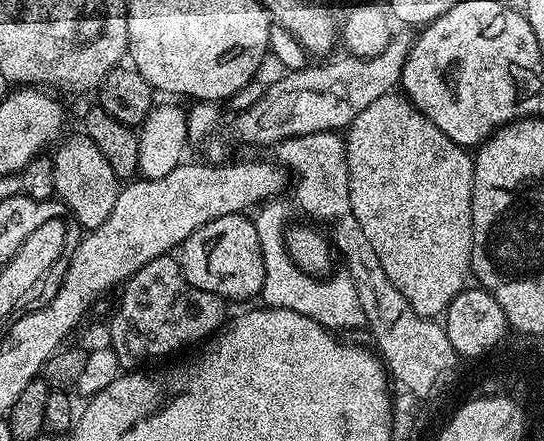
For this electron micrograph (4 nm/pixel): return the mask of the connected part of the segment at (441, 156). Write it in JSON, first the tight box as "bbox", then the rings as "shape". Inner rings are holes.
{"bbox":[343,93,473,319],"shape":[[[390,93],[376,98],[371,105],[367,105],[349,124],[343,135],[345,141],[345,156],[349,170],[349,196],[351,209],[355,213],[355,221],[359,221],[359,229],[363,229],[367,241],[371,241],[371,249],[379,256],[379,265],[383,265],[383,273],[407,297],[411,309],[425,319],[437,319],[444,316],[445,310],[460,291],[464,291],[471,279],[473,266],[473,222],[471,221],[471,197],[473,196],[473,155],[466,148],[455,145],[439,125],[435,125],[410,100],[399,93]]]}

